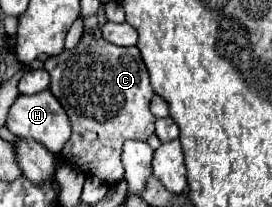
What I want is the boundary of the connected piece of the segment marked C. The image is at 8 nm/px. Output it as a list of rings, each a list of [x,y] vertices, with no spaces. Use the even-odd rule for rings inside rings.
[[[85,31],[73,51],[47,57],[45,69],[51,75],[49,89],[59,99],[73,125],[73,135],[61,155],[87,175],[95,175],[109,185],[121,181],[123,143],[127,139],[147,141],[155,133],[155,117],[149,111],[149,101],[155,91],[139,49],[111,45]]]

